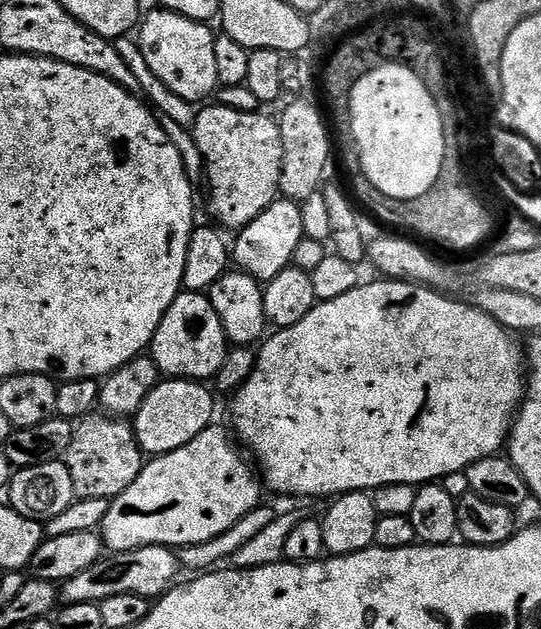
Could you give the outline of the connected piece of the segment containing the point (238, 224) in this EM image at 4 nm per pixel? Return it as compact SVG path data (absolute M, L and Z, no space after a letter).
M218 102L200 108L203 109L195 116L193 135L203 155L205 185L207 184L208 190L211 191L211 212L220 220L218 223L224 229L244 228L246 224L253 222L253 218L263 216L276 203L276 201L274 202L275 196L280 195L279 183L283 173L281 130L278 123L274 119L270 120L269 117L263 116L262 111L242 112L226 108L225 105Z

